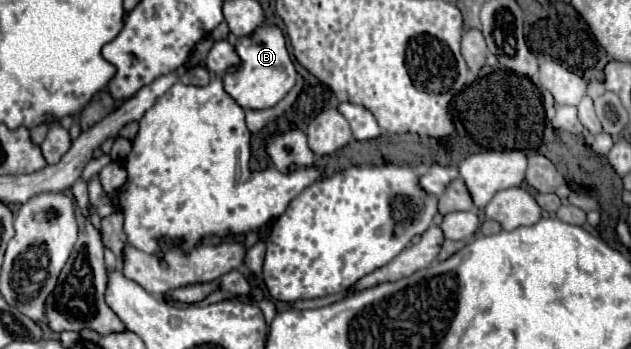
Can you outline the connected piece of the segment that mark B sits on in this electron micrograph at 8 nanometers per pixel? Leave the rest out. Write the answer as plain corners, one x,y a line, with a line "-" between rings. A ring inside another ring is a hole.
271,25
257,27
251,37
239,39
239,43
235,45
235,51
243,59
243,65
237,71
227,73
223,77
223,83
225,83
227,95
245,111
275,107
295,85
297,71
291,61
291,55
287,53
285,37
277,27
271,27

